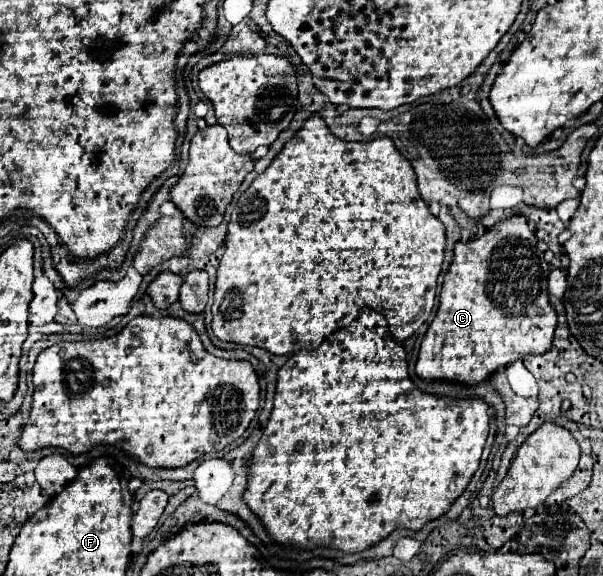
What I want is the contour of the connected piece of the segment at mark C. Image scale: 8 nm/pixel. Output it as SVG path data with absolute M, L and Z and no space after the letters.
M523 215L499 221L485 235L475 237L467 243L459 241L455 245L453 265L443 279L437 315L423 337L415 373L423 381L447 379L461 385L477 385L489 379L497 369L507 367L517 359L525 359L525 355L541 355L549 351L549 347L553 345L557 315L549 301L547 277L549 263L543 259L535 231L529 227Z

